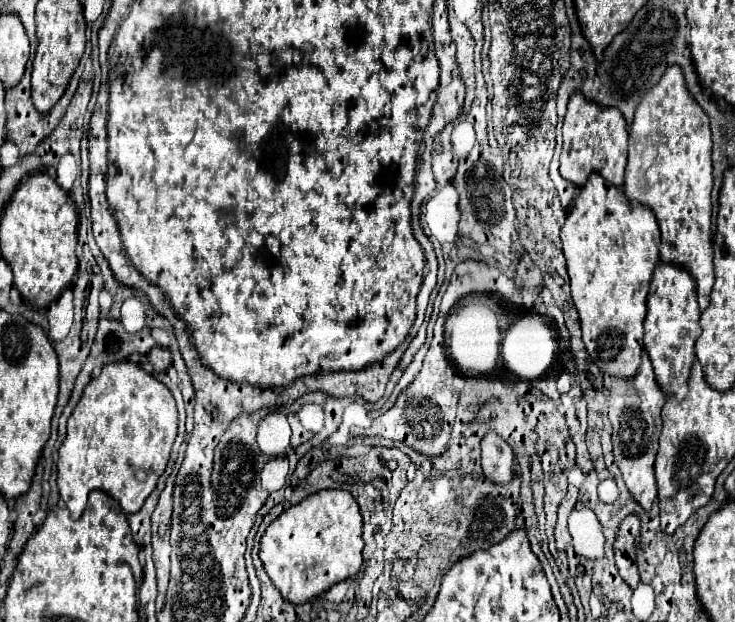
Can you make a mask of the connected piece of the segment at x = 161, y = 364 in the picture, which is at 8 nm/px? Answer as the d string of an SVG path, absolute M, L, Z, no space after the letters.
M155 346L149 350L147 356L149 356L149 362L151 362L155 372L165 372L171 366L171 352L167 348Z

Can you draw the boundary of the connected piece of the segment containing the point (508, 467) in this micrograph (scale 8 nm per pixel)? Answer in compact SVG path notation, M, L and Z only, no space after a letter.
M489 430L481 440L481 468L483 474L495 484L507 484L513 480L513 450L495 432Z

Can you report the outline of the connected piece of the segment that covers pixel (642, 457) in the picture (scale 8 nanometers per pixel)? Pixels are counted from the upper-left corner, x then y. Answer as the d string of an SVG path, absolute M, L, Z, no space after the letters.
M643 352L643 360L639 372L631 380L613 380L611 398L609 398L609 420L613 426L613 456L619 466L623 480L631 492L631 496L639 502L639 506L649 512L657 498L657 484L653 474L653 460L659 446L661 434L661 408L665 404L665 396L655 380L651 360Z

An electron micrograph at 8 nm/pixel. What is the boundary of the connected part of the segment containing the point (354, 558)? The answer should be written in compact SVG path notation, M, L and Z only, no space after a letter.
M323 490L323 492L317 492L315 496L307 496L303 502L285 510L277 520L269 524L261 540L259 556L263 560L263 566L269 578L281 592L281 596L291 604L305 604L315 596L319 596L321 592L329 590L333 584L353 578L359 572L363 562L361 560L361 550L363 550L361 528L363 528L363 518L353 496L339 490Z

